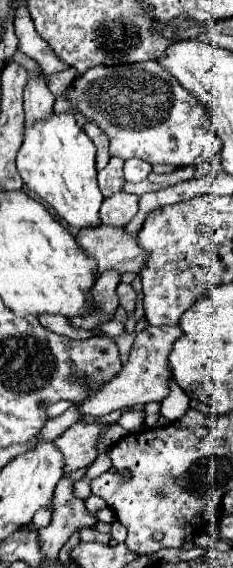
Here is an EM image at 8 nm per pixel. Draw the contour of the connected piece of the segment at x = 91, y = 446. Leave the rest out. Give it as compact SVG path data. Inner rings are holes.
M81 421L73 423L63 435L59 435L53 445L63 453L63 473L69 475L77 469L89 467L95 461L95 443L99 441L103 429L107 425L85 425Z

